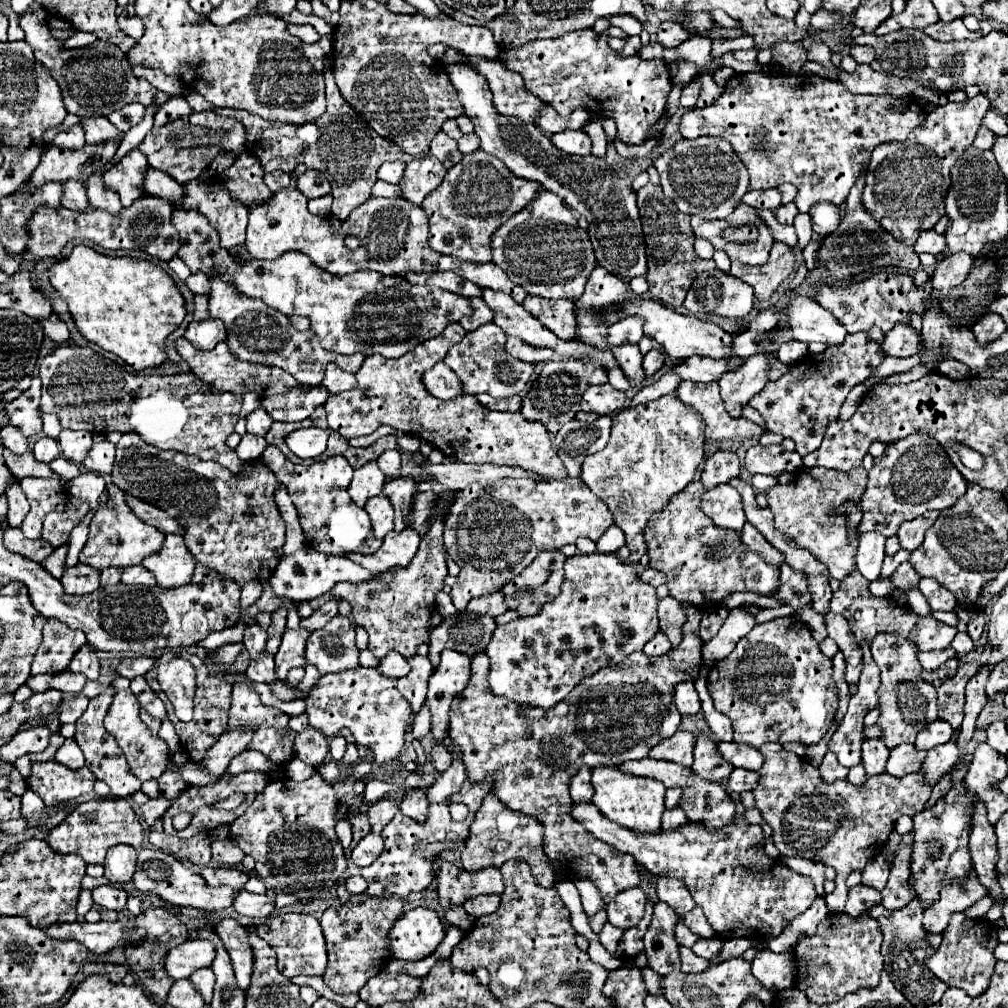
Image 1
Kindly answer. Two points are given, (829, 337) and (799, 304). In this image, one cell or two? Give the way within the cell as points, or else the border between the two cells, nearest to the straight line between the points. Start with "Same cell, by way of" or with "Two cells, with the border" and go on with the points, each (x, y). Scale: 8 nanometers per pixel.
Same cell, by way of (821, 316)

